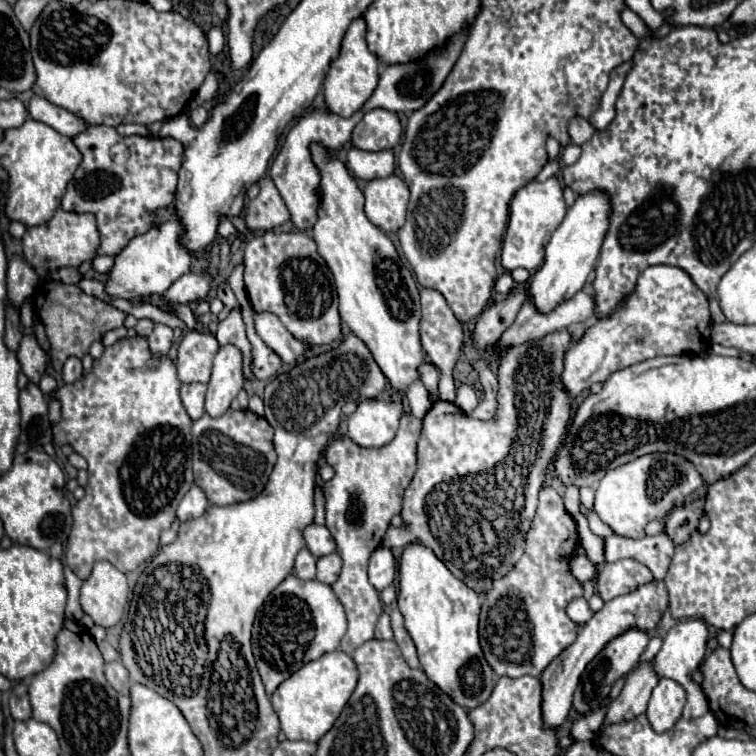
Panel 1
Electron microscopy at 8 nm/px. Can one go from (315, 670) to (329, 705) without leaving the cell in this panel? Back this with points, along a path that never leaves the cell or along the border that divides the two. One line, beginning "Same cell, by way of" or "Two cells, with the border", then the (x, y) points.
Same cell, by way of (323, 684)

